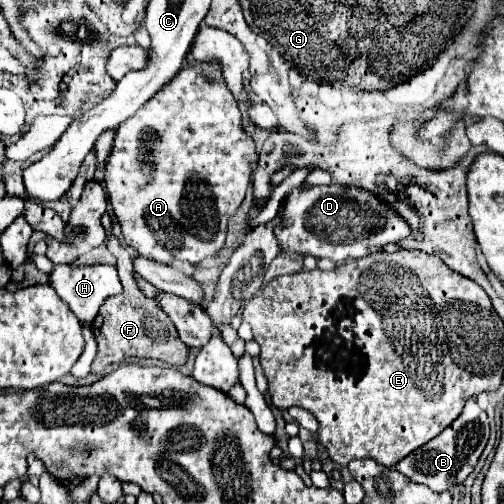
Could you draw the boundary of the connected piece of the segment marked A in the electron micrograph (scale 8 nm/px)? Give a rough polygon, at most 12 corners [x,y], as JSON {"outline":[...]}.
{"outline":[[217,66],[117,128],[105,190],[139,256],[217,254],[259,154]]}

